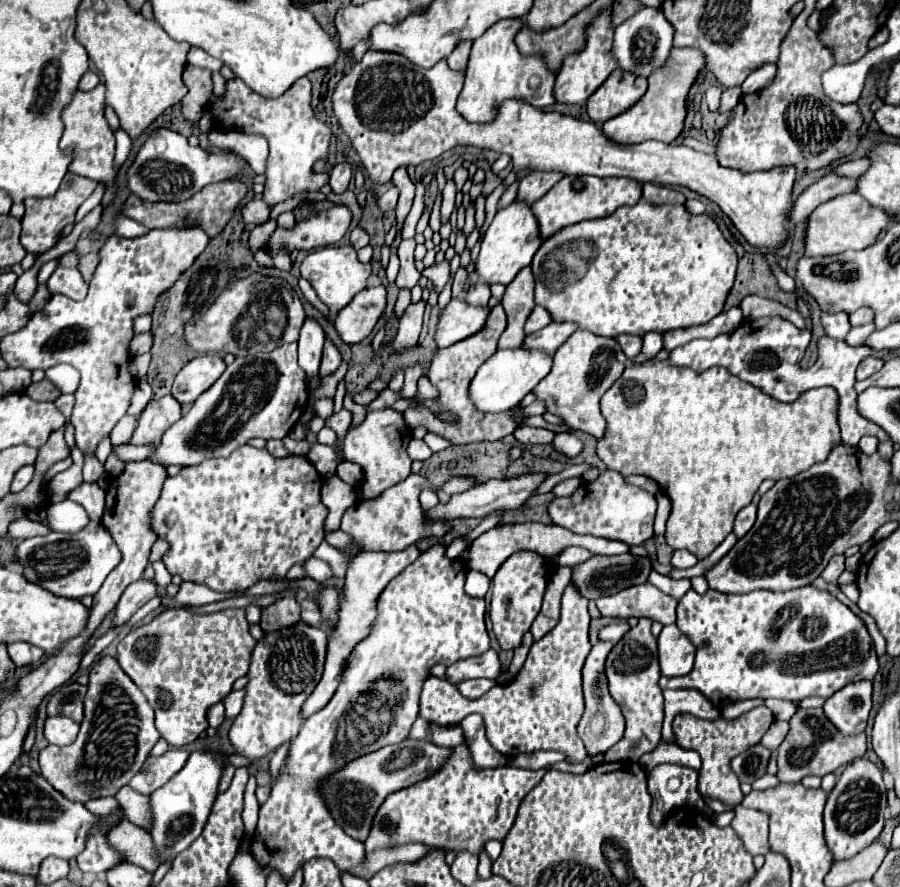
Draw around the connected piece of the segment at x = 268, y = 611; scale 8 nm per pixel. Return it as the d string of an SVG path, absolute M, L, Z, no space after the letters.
M284 597L278 603L262 609L262 621L260 627L268 631L280 631L284 627L292 627L300 623L300 603L296 597Z

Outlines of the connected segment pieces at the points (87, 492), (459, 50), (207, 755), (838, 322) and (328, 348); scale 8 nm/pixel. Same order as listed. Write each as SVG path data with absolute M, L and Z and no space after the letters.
M82 483L68 495L68 499L82 505L90 521L100 521L100 515L104 511L104 491L98 487L98 483Z
M466 41L466 43L460 43L460 45L446 57L450 69L464 73L464 67L466 67L468 55L470 55L470 49L472 49L472 43L468 43L468 41Z
M194 751L180 773L176 773L164 787L152 793L152 839L160 855L170 863L180 851L188 849L194 839L202 833L206 819L210 815L212 803L218 795L218 783L224 767L228 767L228 753L224 751Z
M822 313L822 325L828 337L834 337L834 339L844 339L846 333L850 331L850 321L846 313L834 313L834 315Z
M326 341L324 345L324 357L322 357L322 363L320 363L320 377L328 377L332 375L342 363L342 357L338 353L338 349L332 345L332 341Z

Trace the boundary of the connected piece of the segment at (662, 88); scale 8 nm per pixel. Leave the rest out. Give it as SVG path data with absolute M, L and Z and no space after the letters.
M674 47L672 55L668 57L668 63L660 67L660 71L652 71L648 77L648 91L634 103L630 109L620 113L618 117L608 119L602 125L602 131L614 139L616 143L642 143L648 139L656 139L662 143L672 143L684 129L686 119L686 99L690 93L690 87L696 83L698 75L706 69L706 59L702 51L696 51L696 47Z

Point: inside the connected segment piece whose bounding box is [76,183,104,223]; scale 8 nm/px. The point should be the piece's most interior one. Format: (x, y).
(94, 200)

